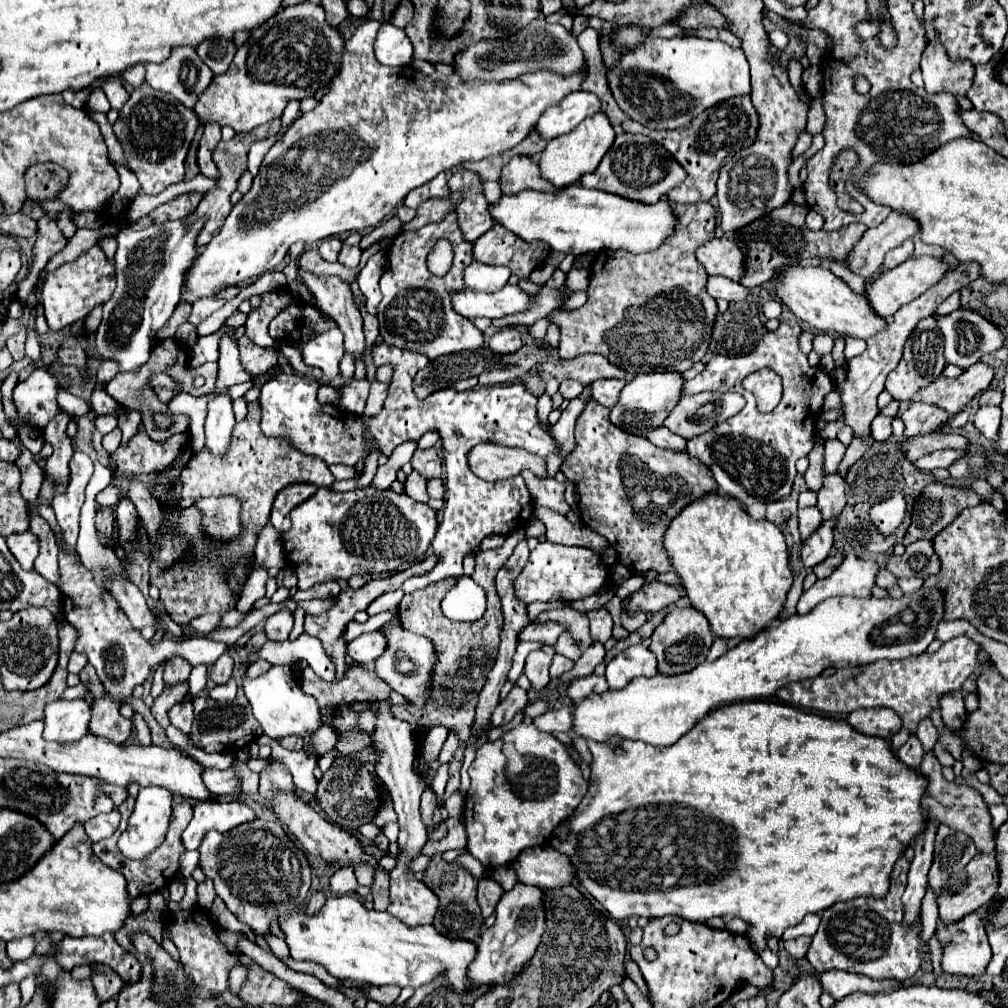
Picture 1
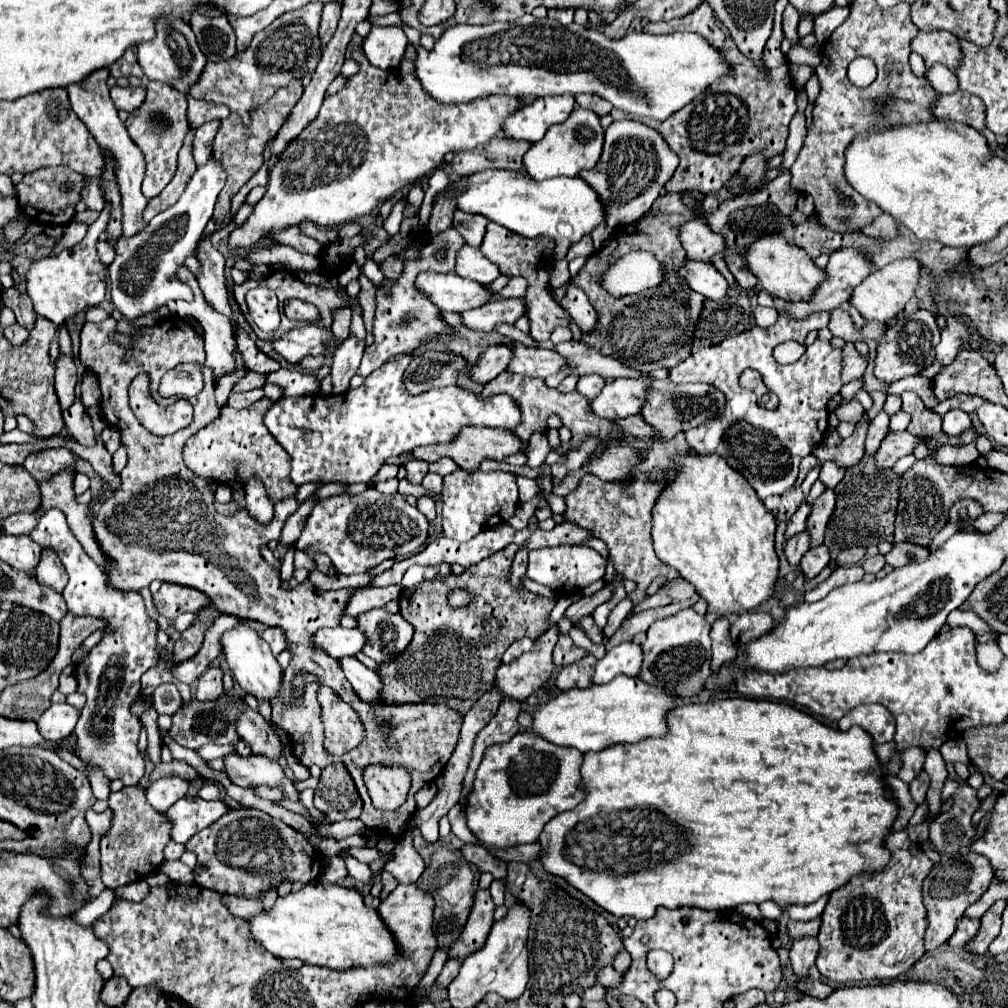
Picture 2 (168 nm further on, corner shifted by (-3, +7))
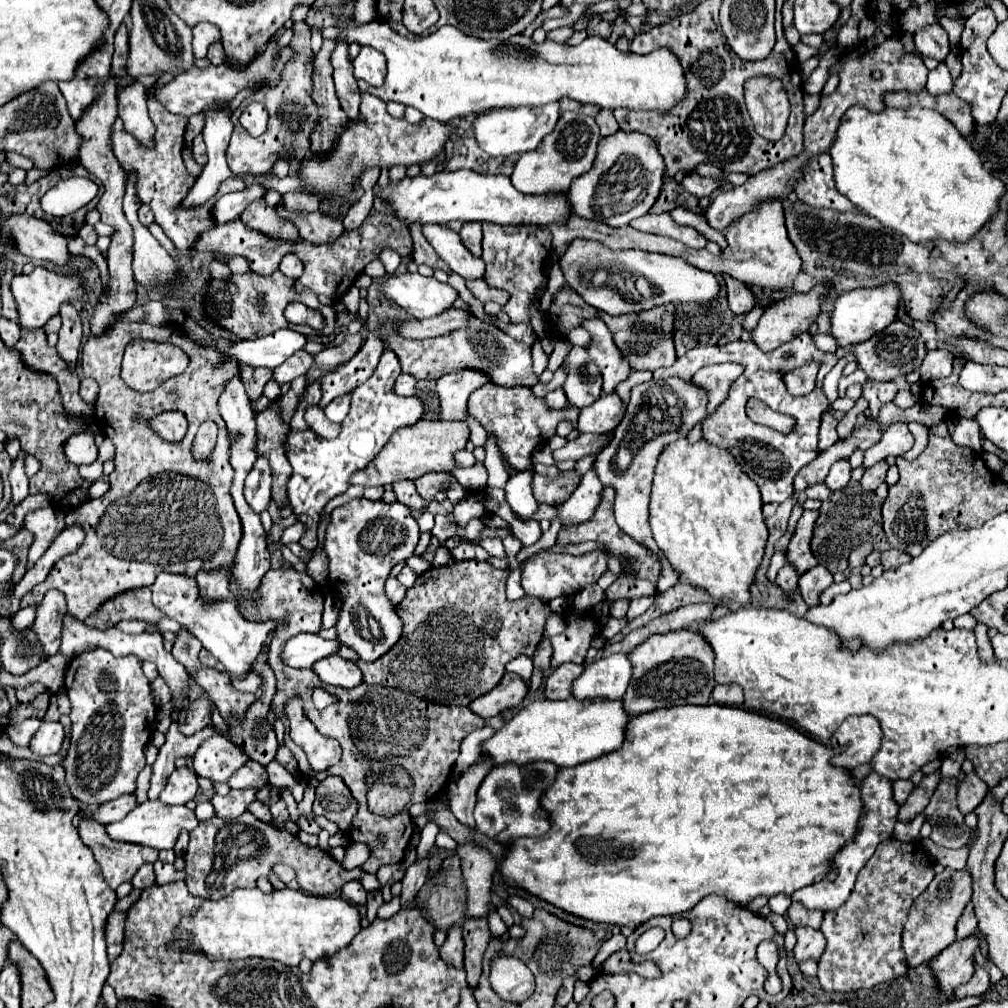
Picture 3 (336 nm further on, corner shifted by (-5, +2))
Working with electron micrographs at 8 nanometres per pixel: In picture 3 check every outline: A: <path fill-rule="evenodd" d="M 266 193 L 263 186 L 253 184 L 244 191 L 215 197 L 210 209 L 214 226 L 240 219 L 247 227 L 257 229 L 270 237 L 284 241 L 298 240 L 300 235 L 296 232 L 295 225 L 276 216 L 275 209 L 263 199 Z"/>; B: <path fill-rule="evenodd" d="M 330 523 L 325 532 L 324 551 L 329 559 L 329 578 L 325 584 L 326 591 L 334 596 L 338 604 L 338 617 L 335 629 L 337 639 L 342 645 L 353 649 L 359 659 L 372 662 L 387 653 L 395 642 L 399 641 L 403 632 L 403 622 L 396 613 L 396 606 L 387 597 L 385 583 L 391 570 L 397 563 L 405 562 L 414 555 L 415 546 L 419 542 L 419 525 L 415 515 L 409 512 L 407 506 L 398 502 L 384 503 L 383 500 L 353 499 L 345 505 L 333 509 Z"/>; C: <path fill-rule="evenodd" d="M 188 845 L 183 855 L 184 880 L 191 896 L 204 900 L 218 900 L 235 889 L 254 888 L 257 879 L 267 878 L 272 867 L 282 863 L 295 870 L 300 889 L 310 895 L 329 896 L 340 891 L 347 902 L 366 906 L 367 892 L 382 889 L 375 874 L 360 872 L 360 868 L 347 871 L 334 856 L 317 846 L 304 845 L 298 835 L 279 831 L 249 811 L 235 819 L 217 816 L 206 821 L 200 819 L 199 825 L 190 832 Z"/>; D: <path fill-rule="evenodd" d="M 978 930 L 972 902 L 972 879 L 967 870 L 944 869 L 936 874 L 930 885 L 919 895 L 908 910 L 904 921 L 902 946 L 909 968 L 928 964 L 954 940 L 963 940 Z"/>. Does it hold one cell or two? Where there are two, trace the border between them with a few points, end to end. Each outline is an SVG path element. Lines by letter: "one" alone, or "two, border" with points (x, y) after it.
A: two, border (262, 198), (259, 197), (253, 200), (239, 214), (239, 218)
B: one
C: two, border (340, 892), (342, 886), (351, 879), (357, 879), (366, 892)
D: two, border (971, 902), (962, 909), (956, 920), (956, 939)

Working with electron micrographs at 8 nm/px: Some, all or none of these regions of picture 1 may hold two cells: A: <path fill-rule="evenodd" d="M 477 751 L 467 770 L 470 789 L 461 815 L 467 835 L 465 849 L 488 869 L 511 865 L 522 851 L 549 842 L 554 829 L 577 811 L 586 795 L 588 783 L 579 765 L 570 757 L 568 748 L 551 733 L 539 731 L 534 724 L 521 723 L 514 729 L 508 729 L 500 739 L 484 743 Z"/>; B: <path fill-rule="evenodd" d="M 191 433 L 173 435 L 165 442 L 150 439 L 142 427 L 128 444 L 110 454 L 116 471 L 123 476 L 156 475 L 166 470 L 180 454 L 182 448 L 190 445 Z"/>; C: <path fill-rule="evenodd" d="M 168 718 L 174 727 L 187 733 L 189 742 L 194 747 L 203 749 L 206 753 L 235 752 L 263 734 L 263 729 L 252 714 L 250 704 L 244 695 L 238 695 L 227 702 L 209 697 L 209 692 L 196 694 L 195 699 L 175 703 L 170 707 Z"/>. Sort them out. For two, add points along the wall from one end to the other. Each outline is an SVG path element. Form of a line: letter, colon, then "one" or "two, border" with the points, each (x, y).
A: one
B: one
C: two, border (191, 701), (193, 716), (187, 734)

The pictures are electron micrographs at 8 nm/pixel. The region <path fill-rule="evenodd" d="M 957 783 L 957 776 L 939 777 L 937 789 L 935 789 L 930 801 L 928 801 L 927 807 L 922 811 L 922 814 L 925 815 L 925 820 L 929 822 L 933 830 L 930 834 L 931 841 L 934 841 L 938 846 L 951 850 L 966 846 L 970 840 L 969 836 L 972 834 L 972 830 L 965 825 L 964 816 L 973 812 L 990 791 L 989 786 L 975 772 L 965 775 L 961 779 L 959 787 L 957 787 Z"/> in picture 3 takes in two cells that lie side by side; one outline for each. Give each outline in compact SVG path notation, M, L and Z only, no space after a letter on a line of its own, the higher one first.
M975 772L965 775L956 794L957 806L962 815L973 812L989 791L989 786Z
M957 776L939 777L937 789L933 793L922 814L932 830L930 839L936 845L951 850L966 846L972 830L965 825L964 815L957 806Z

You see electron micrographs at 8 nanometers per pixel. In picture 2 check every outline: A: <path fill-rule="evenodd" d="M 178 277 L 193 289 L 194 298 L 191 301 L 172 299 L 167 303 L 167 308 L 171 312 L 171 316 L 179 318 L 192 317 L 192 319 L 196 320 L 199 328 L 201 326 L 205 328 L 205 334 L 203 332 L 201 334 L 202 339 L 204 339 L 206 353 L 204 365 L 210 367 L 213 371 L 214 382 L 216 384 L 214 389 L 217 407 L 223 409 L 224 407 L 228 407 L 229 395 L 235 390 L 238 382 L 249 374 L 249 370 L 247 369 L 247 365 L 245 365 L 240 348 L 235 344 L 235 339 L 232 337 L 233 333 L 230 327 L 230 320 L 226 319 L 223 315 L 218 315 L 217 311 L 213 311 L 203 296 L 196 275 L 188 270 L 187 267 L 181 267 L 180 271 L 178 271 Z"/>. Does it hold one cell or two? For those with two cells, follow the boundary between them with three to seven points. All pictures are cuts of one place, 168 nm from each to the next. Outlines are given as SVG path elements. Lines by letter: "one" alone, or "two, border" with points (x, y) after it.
A: two, border (235, 344), (231, 353), (233, 365), (216, 380), (216, 383)

